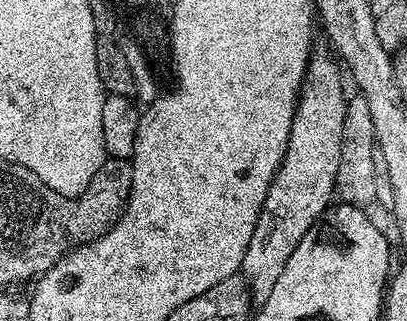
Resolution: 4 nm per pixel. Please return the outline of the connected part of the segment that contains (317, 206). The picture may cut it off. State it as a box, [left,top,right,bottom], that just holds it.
[241,54,349,305]

